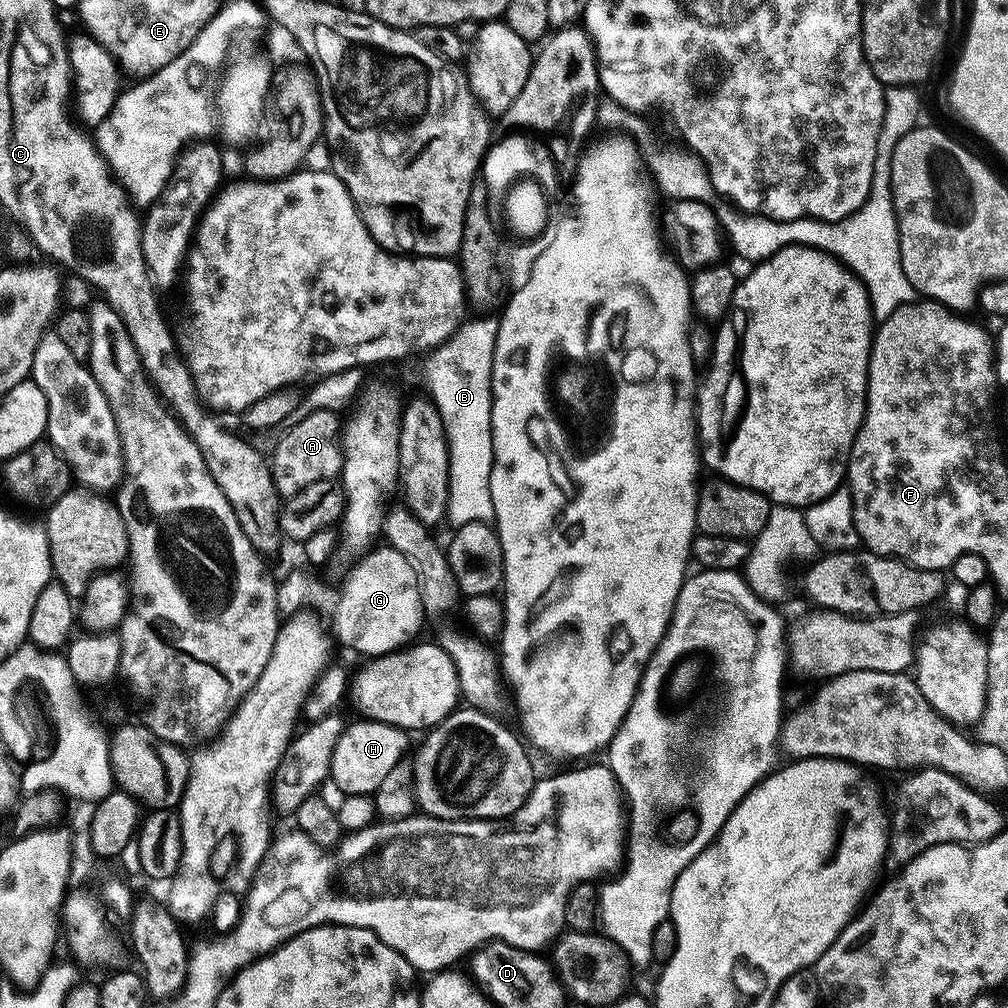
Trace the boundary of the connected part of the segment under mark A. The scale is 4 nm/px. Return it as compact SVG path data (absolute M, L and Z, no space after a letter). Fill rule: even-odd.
M316 409L297 424L289 423L284 437L276 444L270 455L272 481L281 497L293 496L306 486L323 480L335 481L344 471L342 447L342 420L330 409Z

